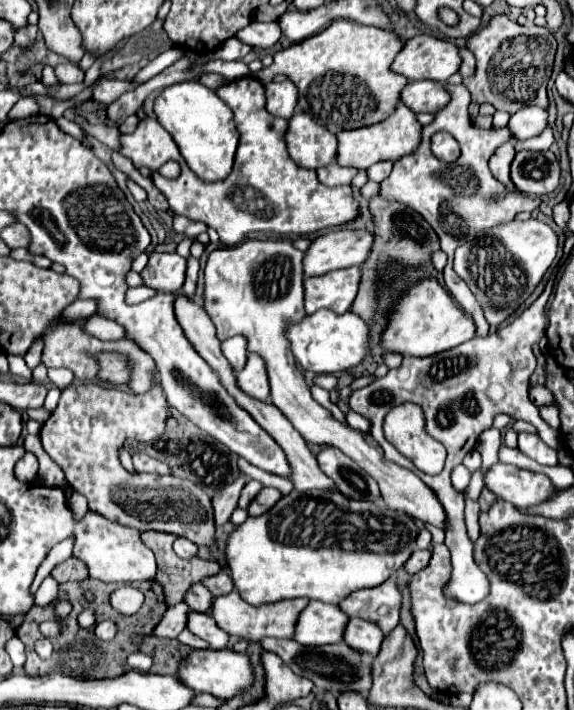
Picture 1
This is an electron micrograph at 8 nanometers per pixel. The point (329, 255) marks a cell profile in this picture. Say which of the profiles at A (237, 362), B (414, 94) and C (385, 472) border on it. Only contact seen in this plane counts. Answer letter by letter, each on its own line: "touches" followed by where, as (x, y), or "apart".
A: apart
B: apart
C: touches (302, 265)

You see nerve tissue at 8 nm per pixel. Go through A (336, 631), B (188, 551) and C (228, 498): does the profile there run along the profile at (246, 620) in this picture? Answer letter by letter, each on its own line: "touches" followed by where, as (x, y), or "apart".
A: touches (298, 618)
B: apart
C: apart

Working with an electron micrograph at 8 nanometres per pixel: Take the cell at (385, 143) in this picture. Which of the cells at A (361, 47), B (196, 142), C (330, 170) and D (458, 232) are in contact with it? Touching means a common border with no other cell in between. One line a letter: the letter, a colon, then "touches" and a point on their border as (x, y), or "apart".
A: touches (370, 125)
B: apart
C: touches (347, 166)
D: touches (416, 148)

